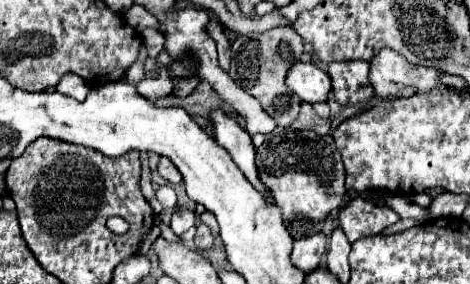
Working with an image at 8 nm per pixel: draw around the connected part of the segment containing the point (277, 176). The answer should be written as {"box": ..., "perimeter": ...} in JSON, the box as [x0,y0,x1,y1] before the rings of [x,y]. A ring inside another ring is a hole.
{"box":[257,127,345,239],"perimeter":[[[275,127],[257,149],[257,171],[281,207],[283,223],[293,239],[319,233],[329,211],[343,203],[345,169],[331,135],[319,137],[293,127]]]}

